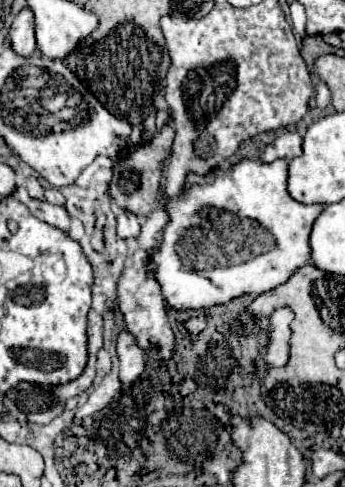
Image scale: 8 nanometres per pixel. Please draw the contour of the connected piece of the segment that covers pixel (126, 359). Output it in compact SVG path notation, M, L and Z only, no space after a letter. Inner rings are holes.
M122 331L118 335L118 343L116 343L116 351L120 357L120 381L122 383L132 383L136 381L146 365L146 357L144 351L138 347L136 337L130 331Z

